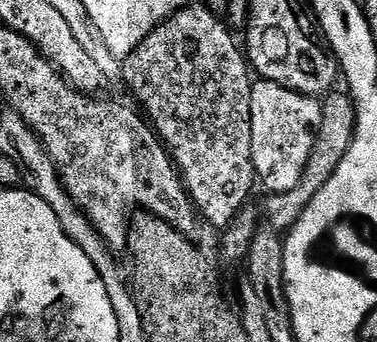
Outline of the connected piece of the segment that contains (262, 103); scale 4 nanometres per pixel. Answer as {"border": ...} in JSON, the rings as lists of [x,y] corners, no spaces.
{"border":[[[258,80],[258,85],[247,93],[247,120],[251,131],[251,155],[256,180],[269,195],[280,195],[291,191],[299,183],[301,174],[305,172],[305,164],[313,154],[315,127],[321,124],[321,105],[312,96],[305,96],[289,90],[279,83]]]}

